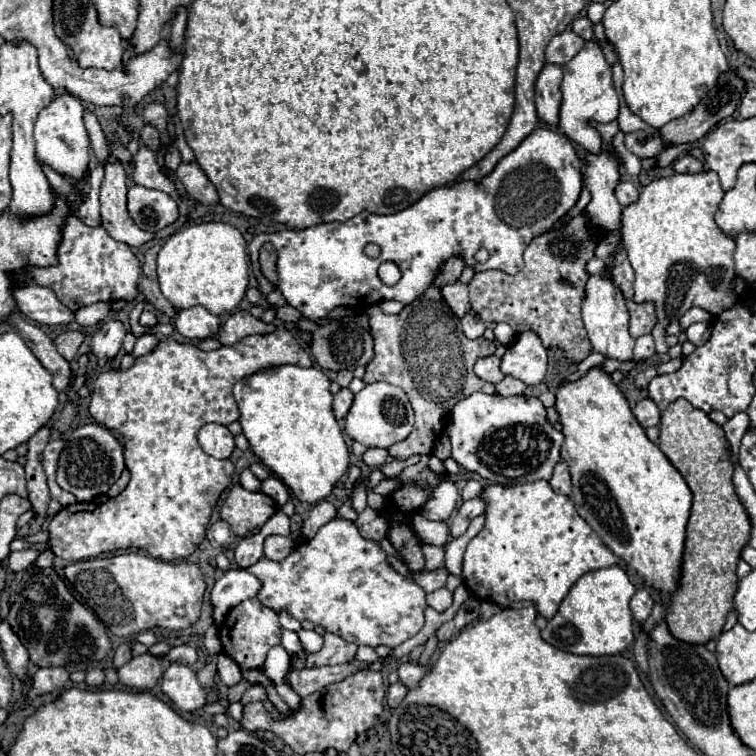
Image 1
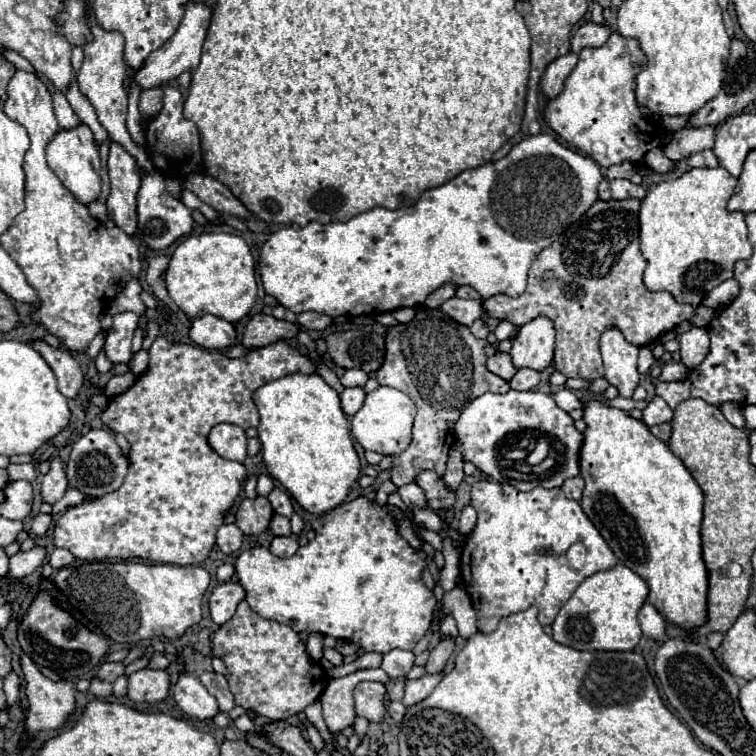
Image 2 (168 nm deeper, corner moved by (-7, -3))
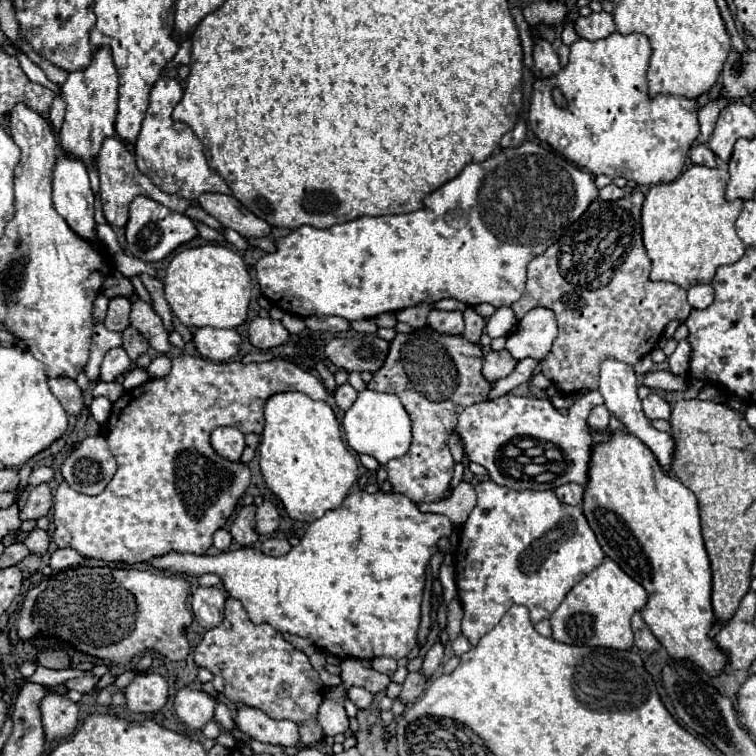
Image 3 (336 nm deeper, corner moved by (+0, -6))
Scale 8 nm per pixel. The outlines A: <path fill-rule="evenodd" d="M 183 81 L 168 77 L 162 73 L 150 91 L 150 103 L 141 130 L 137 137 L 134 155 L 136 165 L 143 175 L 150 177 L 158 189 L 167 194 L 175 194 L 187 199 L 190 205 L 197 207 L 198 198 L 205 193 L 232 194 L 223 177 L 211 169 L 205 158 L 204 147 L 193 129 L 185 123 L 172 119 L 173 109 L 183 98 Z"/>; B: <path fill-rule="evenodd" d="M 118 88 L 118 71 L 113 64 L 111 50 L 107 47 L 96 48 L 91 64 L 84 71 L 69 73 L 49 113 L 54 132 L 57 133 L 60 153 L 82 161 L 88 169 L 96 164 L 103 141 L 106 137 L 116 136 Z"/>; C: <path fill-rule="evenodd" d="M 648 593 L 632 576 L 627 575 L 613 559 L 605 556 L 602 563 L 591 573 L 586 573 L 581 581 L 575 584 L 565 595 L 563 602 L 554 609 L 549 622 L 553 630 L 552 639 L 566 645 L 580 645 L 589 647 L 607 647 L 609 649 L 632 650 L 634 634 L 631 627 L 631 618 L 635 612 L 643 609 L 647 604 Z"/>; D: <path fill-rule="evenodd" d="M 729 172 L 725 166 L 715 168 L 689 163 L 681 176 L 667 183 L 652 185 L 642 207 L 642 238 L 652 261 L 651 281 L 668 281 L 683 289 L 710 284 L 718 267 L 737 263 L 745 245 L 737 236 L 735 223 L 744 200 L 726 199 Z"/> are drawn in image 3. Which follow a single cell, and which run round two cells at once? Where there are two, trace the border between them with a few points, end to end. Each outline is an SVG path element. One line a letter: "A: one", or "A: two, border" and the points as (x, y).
A: one
B: two, border (60, 94), (65, 103), (65, 111), (62, 124), (57, 132)
C: one
D: one

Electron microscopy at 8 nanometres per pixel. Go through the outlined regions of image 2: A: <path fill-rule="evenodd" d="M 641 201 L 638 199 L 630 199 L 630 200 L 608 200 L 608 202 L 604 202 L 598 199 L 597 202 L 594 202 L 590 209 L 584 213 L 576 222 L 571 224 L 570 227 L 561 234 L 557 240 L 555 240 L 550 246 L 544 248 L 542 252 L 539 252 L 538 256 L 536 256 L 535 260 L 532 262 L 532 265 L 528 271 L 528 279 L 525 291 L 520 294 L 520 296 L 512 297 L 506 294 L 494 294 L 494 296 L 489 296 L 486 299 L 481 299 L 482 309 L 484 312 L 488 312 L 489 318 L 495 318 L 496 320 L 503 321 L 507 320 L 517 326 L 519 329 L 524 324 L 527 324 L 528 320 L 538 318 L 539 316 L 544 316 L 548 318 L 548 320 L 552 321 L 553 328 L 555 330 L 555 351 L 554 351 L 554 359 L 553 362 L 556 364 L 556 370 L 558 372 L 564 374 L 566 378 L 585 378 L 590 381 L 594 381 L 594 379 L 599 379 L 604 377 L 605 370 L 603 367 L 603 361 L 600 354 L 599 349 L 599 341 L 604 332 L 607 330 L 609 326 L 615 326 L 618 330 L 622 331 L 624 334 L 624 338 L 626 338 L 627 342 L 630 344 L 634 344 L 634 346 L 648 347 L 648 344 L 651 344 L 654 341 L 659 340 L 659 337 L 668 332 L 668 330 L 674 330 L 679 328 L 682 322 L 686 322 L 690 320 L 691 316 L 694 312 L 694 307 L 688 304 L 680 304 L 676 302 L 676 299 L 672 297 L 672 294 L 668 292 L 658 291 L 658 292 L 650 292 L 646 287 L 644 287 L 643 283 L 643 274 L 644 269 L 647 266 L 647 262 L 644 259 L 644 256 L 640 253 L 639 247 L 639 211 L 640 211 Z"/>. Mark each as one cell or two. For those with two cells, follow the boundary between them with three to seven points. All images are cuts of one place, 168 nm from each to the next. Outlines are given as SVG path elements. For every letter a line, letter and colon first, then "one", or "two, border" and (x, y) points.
A: one

